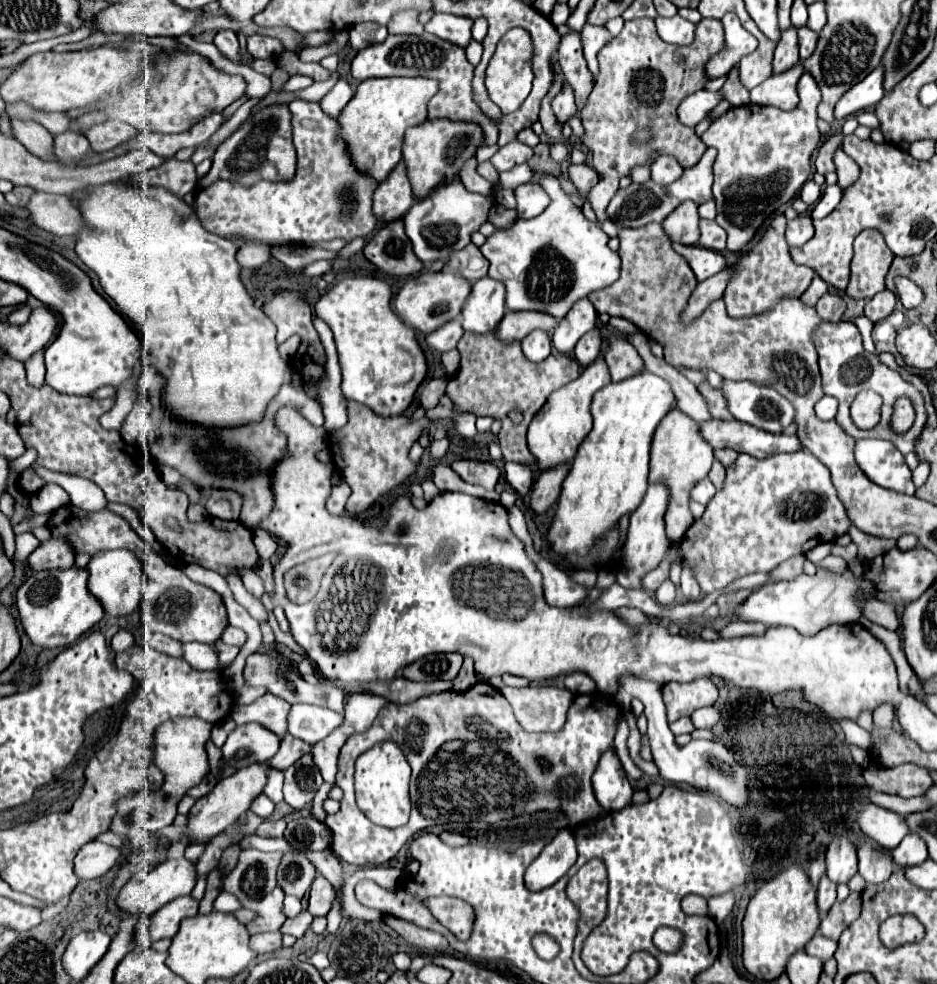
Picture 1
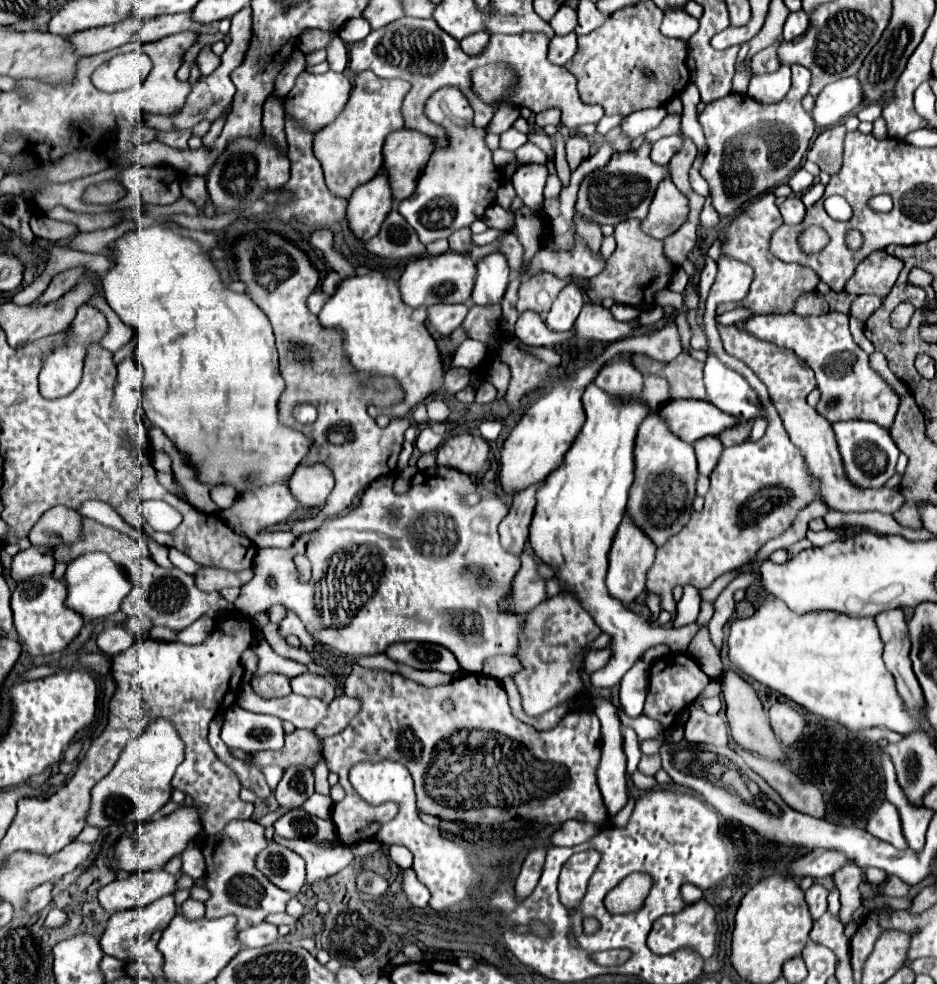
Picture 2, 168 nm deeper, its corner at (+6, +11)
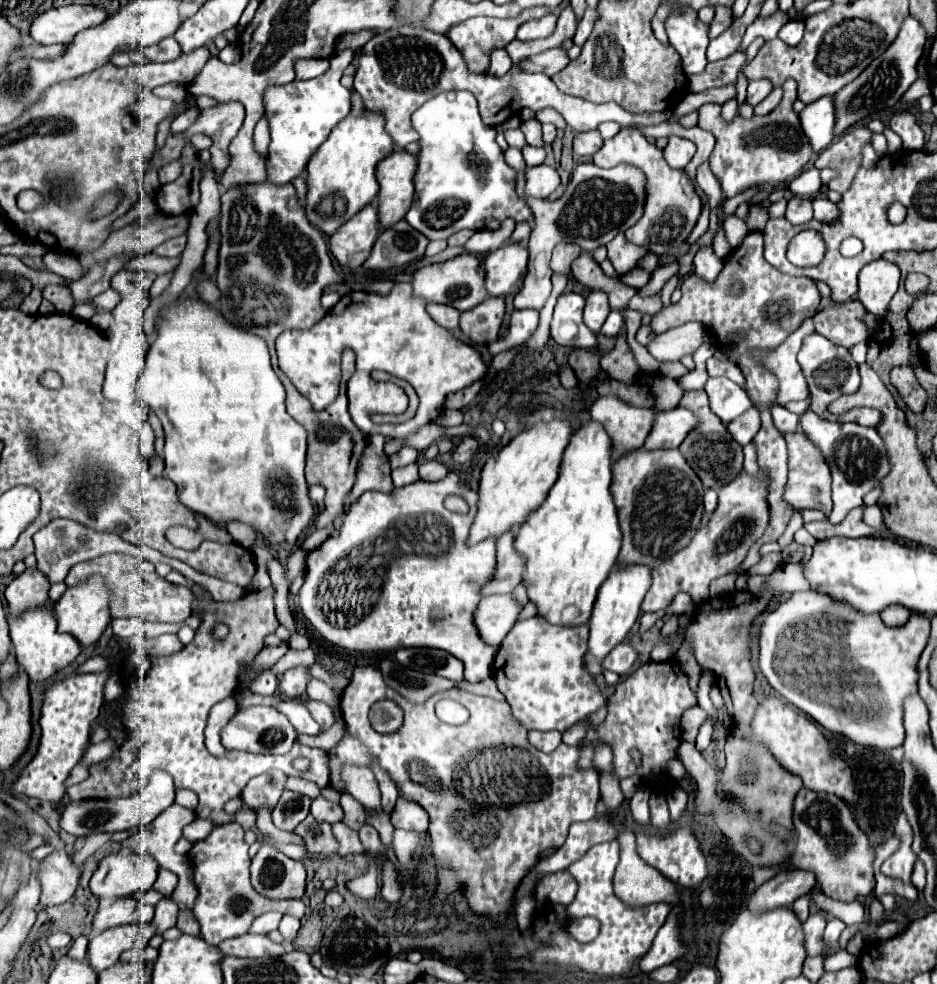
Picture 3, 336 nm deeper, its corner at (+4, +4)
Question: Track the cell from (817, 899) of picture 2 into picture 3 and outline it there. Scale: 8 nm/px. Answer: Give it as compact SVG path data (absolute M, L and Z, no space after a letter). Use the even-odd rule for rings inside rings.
M816 911L808 917L808 921L804 923L804 947L806 947L806 955L820 955L822 953L822 933L826 927L826 917Z

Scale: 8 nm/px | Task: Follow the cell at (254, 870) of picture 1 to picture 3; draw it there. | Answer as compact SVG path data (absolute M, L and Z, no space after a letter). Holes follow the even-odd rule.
M238 823L216 827L206 839L196 841L188 851L188 859L192 863L192 877L198 889L192 913L202 927L202 937L206 943L218 945L224 939L248 933L252 921L266 911L278 911L282 915L292 915L298 919L304 917L304 903L300 899L274 901L262 897L252 889L248 845L244 843L244 829Z

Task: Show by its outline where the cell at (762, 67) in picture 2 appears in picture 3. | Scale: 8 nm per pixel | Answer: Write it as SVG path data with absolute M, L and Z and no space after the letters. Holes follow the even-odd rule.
M766 79L760 81L752 81L748 83L748 95L746 95L746 103L750 107L756 107L768 93L772 91L772 83L768 83Z

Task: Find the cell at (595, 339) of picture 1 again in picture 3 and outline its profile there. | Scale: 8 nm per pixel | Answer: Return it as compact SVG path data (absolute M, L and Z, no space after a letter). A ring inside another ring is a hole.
M590 291L586 297L586 309L584 309L584 323L598 333L610 313L608 305L608 295L602 291Z

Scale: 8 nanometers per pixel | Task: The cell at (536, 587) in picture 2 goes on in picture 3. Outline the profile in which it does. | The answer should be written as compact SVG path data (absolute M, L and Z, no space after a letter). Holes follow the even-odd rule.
M490 595L482 597L476 607L476 631L488 645L500 645L516 617L520 613L520 605L512 599L512 595Z

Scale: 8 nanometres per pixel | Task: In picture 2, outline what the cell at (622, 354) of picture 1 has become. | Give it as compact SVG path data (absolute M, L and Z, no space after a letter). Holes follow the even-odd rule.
M618 358L600 370L594 384L612 396L638 396L642 392L642 374L630 358Z

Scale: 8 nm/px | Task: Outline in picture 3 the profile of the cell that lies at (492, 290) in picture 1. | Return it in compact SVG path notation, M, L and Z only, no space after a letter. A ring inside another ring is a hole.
M508 241L486 257L486 289L492 297L508 295L520 289L526 275L528 249L526 245Z

